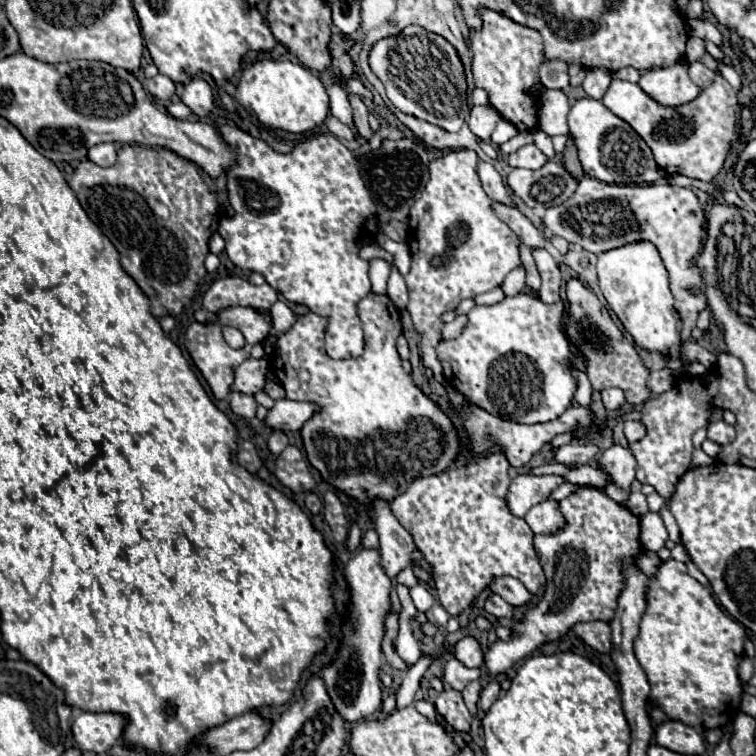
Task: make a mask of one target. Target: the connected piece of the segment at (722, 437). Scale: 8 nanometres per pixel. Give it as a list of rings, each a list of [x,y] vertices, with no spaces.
[[[715,421],[715,423],[709,423],[707,427],[707,439],[709,441],[715,441],[719,445],[727,445],[735,439],[735,429],[723,421]]]

